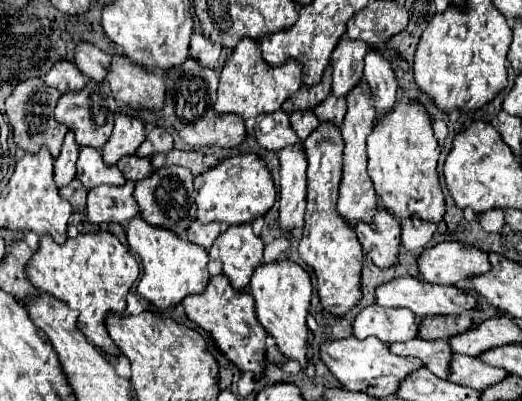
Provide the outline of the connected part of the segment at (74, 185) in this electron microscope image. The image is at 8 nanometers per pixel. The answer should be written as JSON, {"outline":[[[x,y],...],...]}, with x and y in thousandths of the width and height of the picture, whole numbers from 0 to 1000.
{"outline":[[[140,449],[132,464],[125,464],[125,469],[117,469],[113,474],[113,484],[117,484],[117,494],[125,494],[144,524],[151,524],[151,529],[163,529],[163,504],[167,504],[167,474],[155,464],[155,454],[148,454],[148,449]]]}

